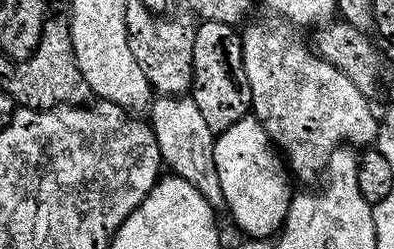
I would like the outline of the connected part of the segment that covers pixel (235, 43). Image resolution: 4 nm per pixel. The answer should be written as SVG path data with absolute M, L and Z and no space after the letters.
M201 21L193 33L193 86L191 98L199 108L207 129L220 133L250 114L251 85L247 85L247 73L243 69L241 36L238 28L223 21Z

